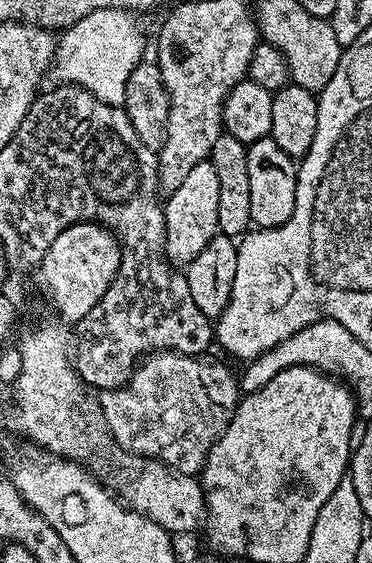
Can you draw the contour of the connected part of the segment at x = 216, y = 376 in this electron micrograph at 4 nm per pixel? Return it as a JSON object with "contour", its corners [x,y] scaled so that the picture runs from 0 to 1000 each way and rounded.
{"contour":[[[419,623],[398,629],[384,647],[355,657],[331,687],[280,694],[272,721],[301,774],[323,780],[344,803],[425,815],[462,837],[532,845],[562,798],[597,776],[648,707],[645,675],[599,645],[546,631],[492,631],[484,623]]]}

